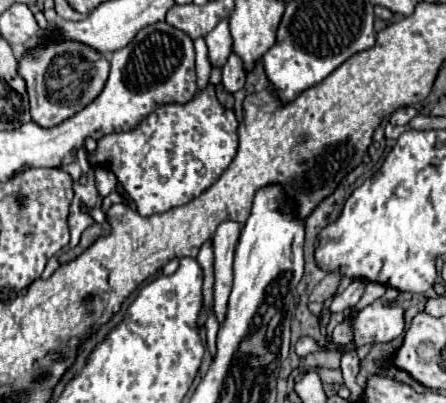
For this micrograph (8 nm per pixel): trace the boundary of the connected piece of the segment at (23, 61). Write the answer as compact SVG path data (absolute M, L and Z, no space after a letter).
M48 26L42 32L38 44L22 52L18 58L18 74L26 80L32 120L42 128L58 126L92 104L106 84L108 72L110 62L104 54L82 42L58 38L56 26Z

